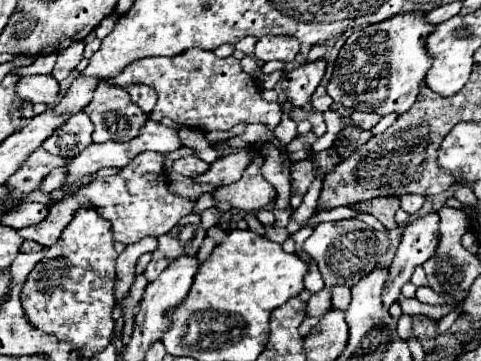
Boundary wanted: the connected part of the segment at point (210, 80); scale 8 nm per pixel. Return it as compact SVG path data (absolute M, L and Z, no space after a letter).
M190 49L174 57L146 57L130 63L110 83L128 87L132 83L148 83L158 93L158 105L152 111L152 119L170 117L176 125L192 127L202 133L228 131L238 123L266 123L274 129L280 121L280 105L262 99L256 81L242 71L234 57L216 57L214 51Z

